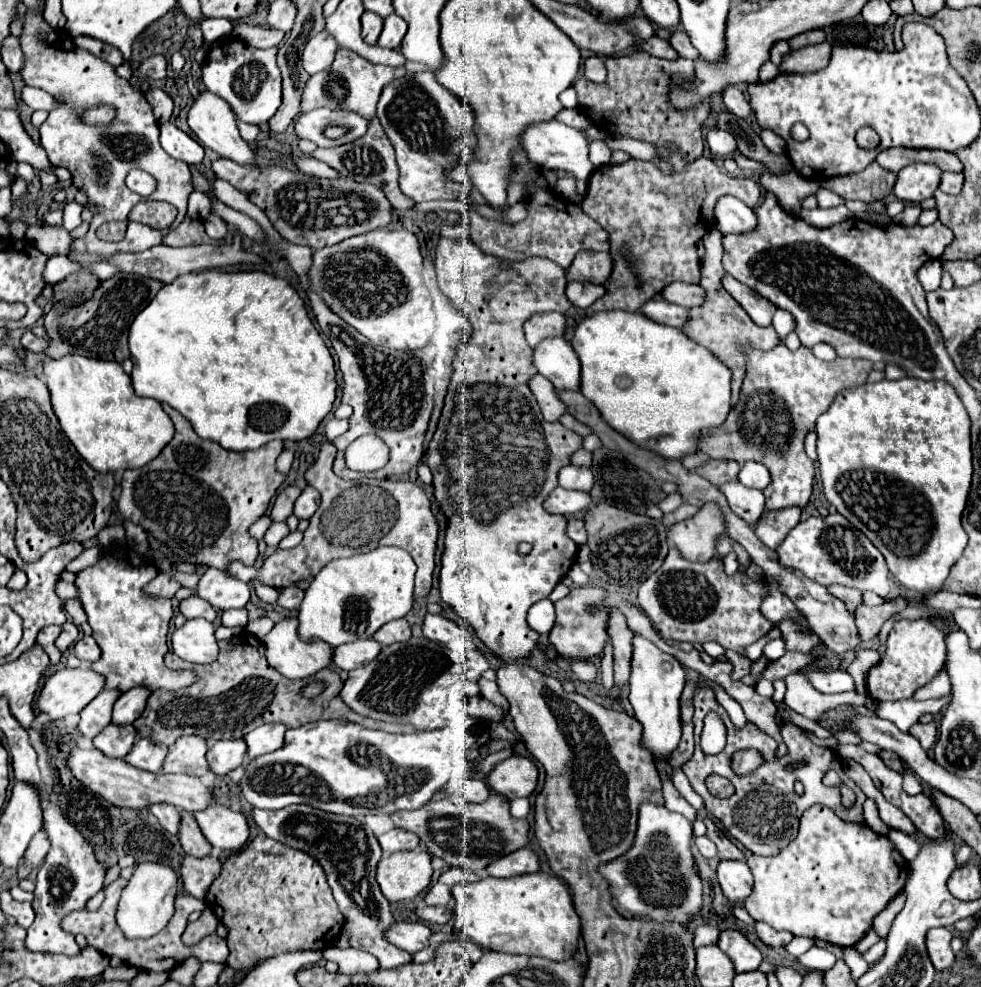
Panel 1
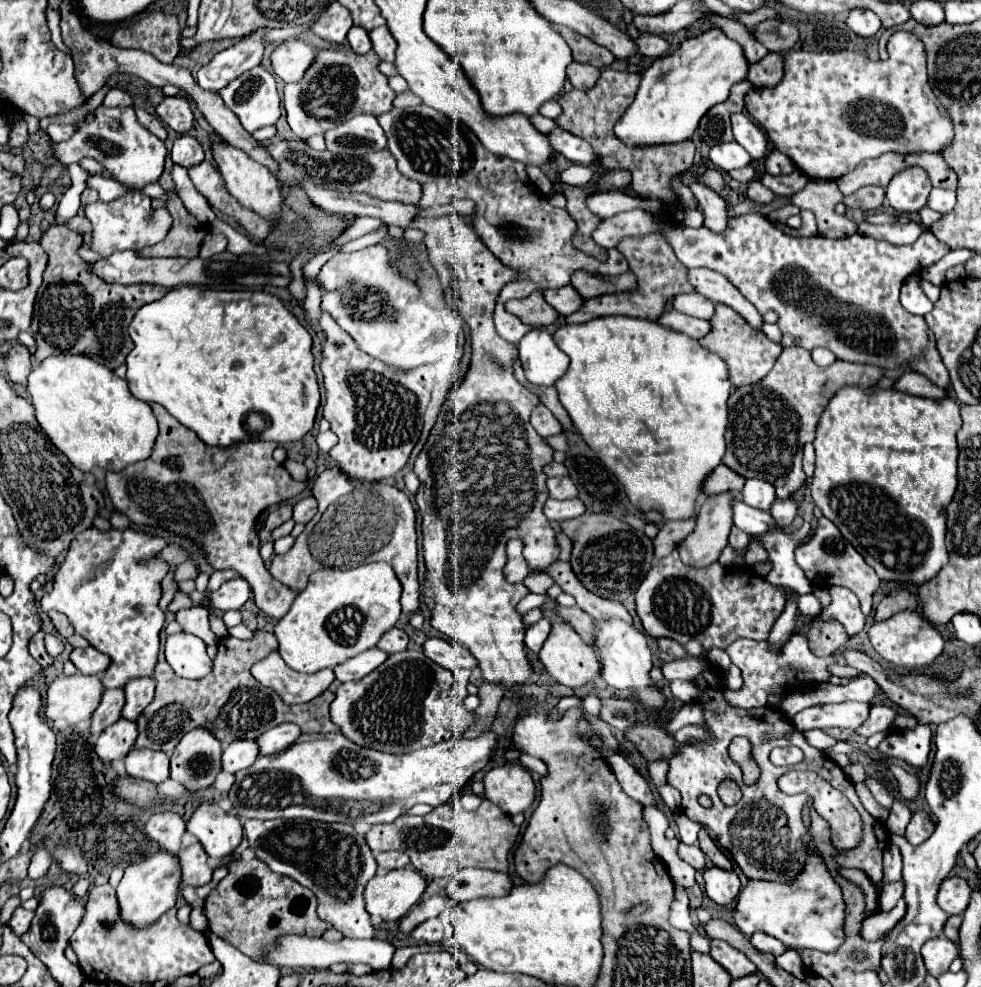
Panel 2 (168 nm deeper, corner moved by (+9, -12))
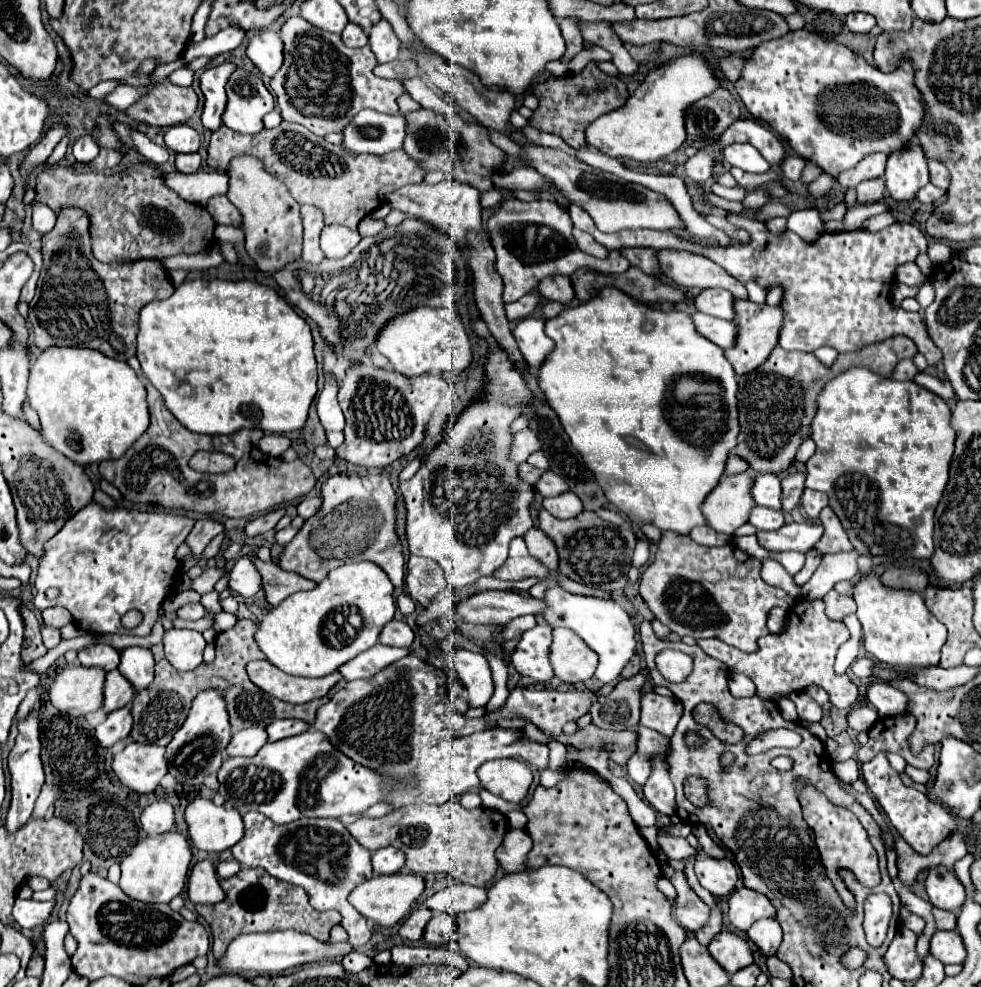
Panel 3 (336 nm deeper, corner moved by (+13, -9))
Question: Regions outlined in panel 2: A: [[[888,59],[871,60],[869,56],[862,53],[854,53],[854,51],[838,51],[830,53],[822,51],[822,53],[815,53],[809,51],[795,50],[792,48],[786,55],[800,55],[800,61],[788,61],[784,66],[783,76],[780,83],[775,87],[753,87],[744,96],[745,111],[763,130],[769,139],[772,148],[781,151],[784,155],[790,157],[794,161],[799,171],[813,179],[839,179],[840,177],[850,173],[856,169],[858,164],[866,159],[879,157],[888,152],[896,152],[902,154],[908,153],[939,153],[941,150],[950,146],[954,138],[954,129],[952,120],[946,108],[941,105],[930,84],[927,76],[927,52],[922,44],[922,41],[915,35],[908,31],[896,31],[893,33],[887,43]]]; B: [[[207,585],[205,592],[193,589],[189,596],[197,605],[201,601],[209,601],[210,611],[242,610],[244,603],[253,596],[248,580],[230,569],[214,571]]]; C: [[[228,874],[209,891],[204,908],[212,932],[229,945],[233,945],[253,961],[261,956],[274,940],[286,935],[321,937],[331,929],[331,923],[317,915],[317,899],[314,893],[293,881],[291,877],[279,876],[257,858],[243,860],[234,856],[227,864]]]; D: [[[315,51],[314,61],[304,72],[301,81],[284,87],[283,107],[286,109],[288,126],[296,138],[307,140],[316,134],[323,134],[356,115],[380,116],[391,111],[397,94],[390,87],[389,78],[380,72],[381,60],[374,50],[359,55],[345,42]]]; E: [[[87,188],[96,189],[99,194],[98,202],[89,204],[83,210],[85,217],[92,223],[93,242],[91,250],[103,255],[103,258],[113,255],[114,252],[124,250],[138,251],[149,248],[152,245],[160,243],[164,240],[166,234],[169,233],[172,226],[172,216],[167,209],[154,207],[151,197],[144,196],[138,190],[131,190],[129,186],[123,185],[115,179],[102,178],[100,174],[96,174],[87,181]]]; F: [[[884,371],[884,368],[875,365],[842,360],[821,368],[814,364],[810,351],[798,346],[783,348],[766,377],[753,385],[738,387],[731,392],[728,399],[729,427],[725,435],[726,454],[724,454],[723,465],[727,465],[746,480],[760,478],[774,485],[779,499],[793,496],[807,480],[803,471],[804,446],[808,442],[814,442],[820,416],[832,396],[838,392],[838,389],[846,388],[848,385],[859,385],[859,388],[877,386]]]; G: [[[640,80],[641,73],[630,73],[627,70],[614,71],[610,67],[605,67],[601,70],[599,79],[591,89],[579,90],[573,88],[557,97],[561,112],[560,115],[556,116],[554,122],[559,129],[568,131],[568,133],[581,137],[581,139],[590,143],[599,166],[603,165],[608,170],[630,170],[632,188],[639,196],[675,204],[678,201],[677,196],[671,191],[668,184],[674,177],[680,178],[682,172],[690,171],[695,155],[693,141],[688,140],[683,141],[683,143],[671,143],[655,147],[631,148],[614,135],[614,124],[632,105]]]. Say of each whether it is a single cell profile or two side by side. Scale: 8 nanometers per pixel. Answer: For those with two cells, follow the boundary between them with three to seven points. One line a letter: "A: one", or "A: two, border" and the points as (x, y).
A: one
B: two, border (238, 576), (226, 580), (214, 590), (205, 592)
C: one
D: one
E: two, border (130, 189), (124, 196), (110, 202), (99, 200)
F: one
G: one

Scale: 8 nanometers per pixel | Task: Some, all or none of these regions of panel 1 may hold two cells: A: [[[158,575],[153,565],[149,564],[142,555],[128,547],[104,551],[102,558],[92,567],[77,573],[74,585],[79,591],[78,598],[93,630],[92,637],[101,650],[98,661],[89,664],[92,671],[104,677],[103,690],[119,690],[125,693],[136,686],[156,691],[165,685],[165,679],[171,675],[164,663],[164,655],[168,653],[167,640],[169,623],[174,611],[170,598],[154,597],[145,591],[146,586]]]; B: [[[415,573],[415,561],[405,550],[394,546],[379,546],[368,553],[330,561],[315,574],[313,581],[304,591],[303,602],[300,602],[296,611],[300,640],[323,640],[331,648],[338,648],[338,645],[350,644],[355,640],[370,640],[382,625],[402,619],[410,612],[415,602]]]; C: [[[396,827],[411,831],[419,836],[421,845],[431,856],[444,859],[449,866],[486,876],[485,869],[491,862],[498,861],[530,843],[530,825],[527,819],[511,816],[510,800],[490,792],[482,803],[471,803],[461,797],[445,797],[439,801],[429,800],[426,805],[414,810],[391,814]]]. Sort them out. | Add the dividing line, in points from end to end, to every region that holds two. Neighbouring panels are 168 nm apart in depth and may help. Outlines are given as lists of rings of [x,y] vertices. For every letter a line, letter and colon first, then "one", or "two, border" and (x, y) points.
A: one
B: one
C: one

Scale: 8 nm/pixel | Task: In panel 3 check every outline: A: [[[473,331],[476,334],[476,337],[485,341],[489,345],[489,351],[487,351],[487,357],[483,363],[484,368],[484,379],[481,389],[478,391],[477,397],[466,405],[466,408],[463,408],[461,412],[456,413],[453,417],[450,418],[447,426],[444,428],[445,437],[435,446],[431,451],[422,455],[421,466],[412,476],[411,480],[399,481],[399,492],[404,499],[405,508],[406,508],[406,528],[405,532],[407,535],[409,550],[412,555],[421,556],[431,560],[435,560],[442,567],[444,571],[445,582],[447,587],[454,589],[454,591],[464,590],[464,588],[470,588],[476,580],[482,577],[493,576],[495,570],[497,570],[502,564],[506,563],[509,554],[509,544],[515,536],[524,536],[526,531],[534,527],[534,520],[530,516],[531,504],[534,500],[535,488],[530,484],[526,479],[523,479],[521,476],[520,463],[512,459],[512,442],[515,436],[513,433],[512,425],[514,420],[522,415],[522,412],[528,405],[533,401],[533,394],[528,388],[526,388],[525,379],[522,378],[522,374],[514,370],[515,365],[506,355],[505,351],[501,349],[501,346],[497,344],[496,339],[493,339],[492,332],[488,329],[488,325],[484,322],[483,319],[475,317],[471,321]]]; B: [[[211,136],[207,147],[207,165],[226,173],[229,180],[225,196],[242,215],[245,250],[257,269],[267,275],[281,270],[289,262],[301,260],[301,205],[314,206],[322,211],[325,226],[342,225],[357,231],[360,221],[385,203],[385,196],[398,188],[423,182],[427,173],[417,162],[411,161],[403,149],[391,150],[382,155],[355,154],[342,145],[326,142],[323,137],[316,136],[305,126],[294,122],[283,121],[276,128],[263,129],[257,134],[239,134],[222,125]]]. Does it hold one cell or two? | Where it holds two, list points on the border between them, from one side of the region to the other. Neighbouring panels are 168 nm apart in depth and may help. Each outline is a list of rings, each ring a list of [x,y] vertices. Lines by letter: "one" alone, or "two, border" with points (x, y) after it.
A: one
B: two, border (224, 171), (227, 163), (235, 155), (254, 155), (281, 181), (300, 205)

